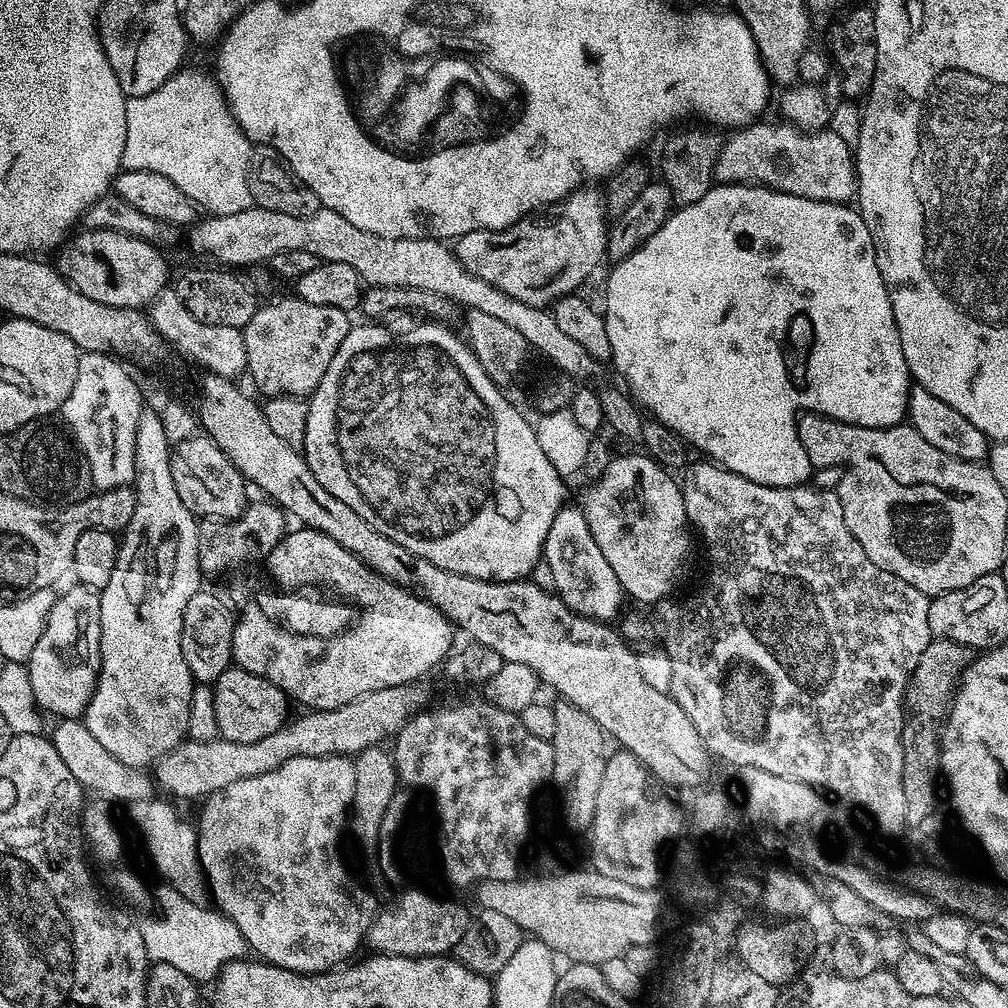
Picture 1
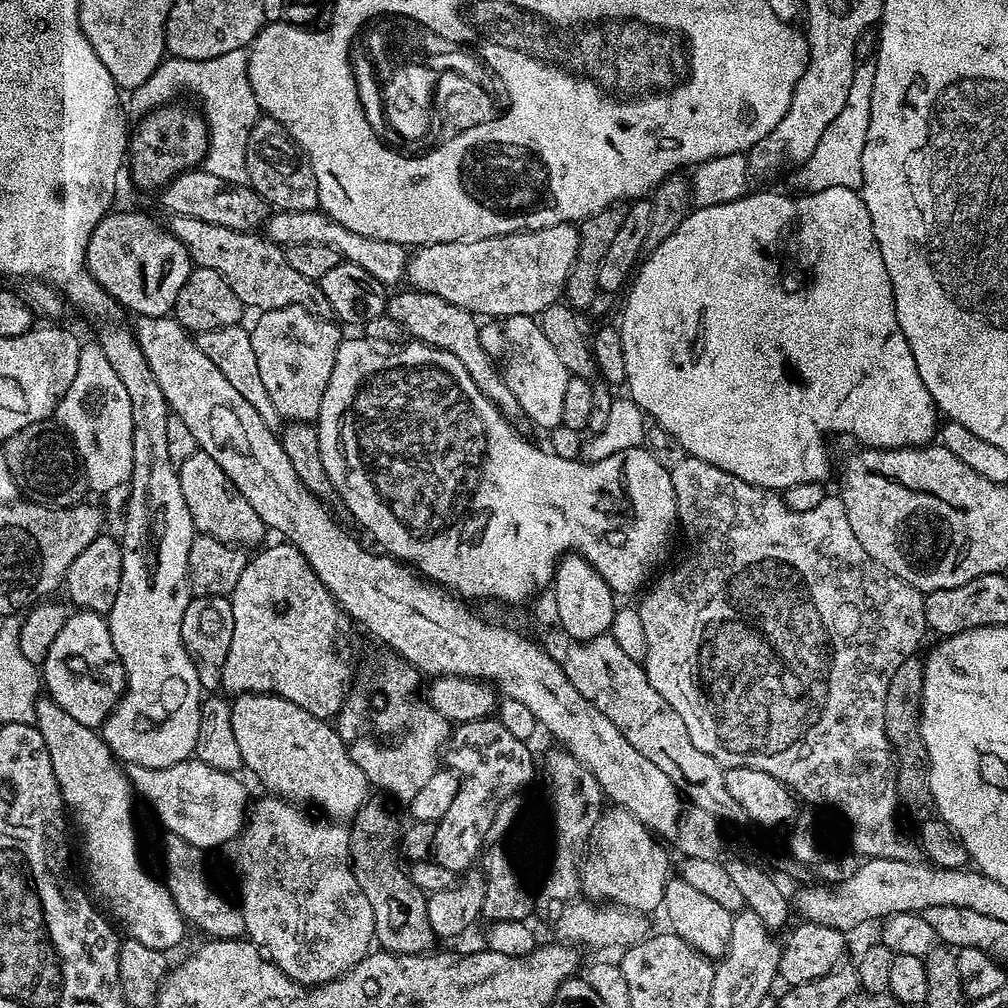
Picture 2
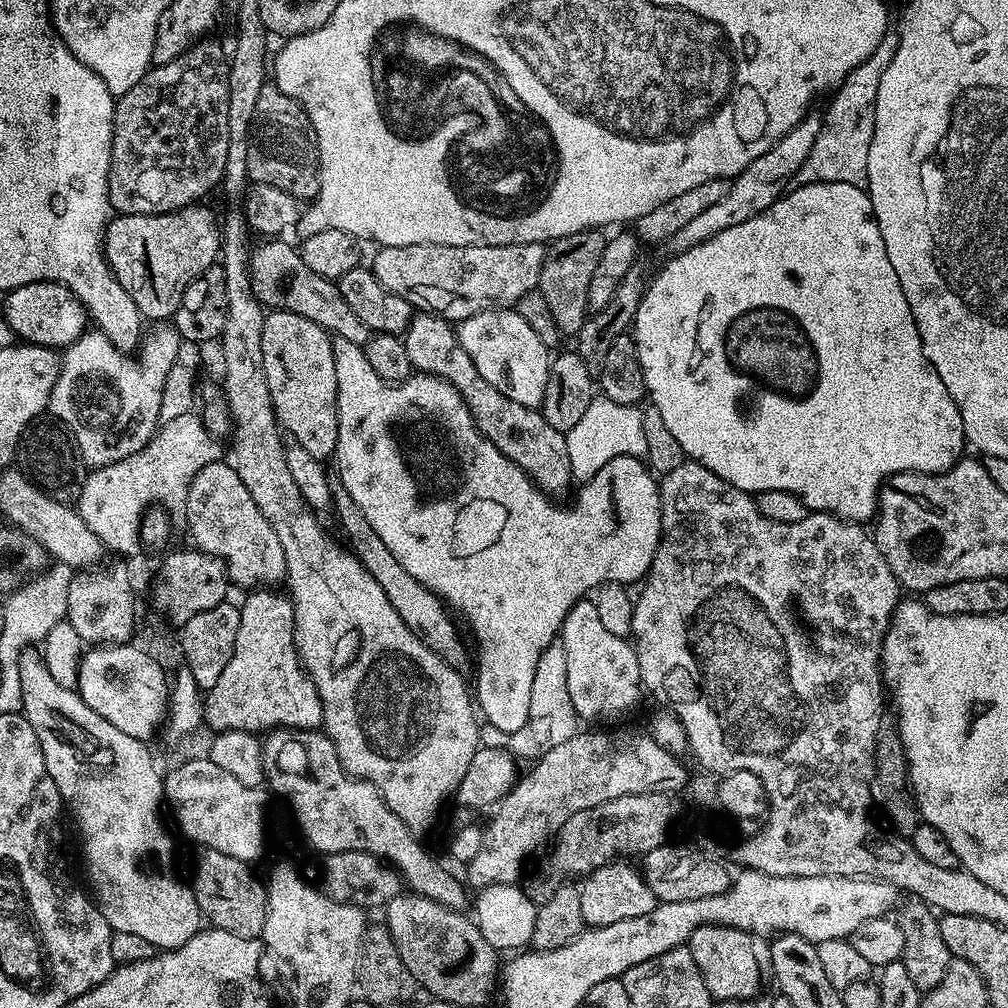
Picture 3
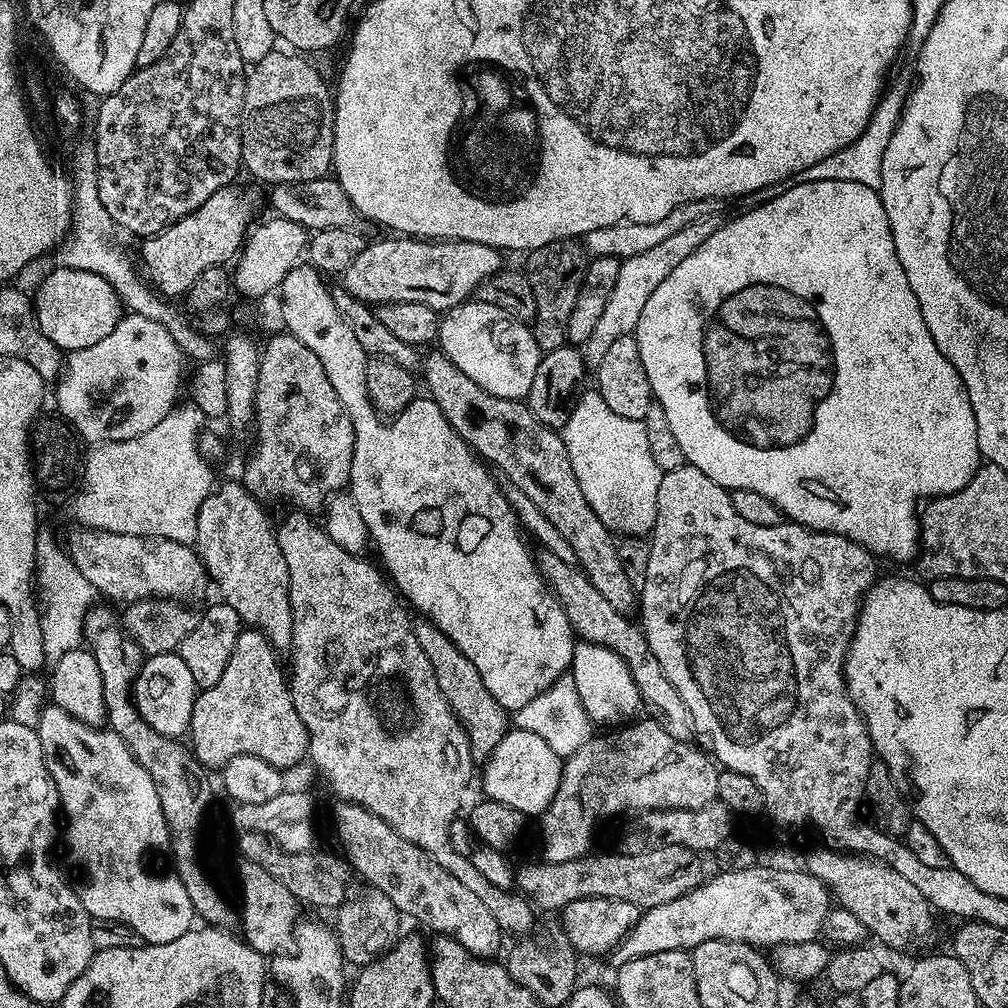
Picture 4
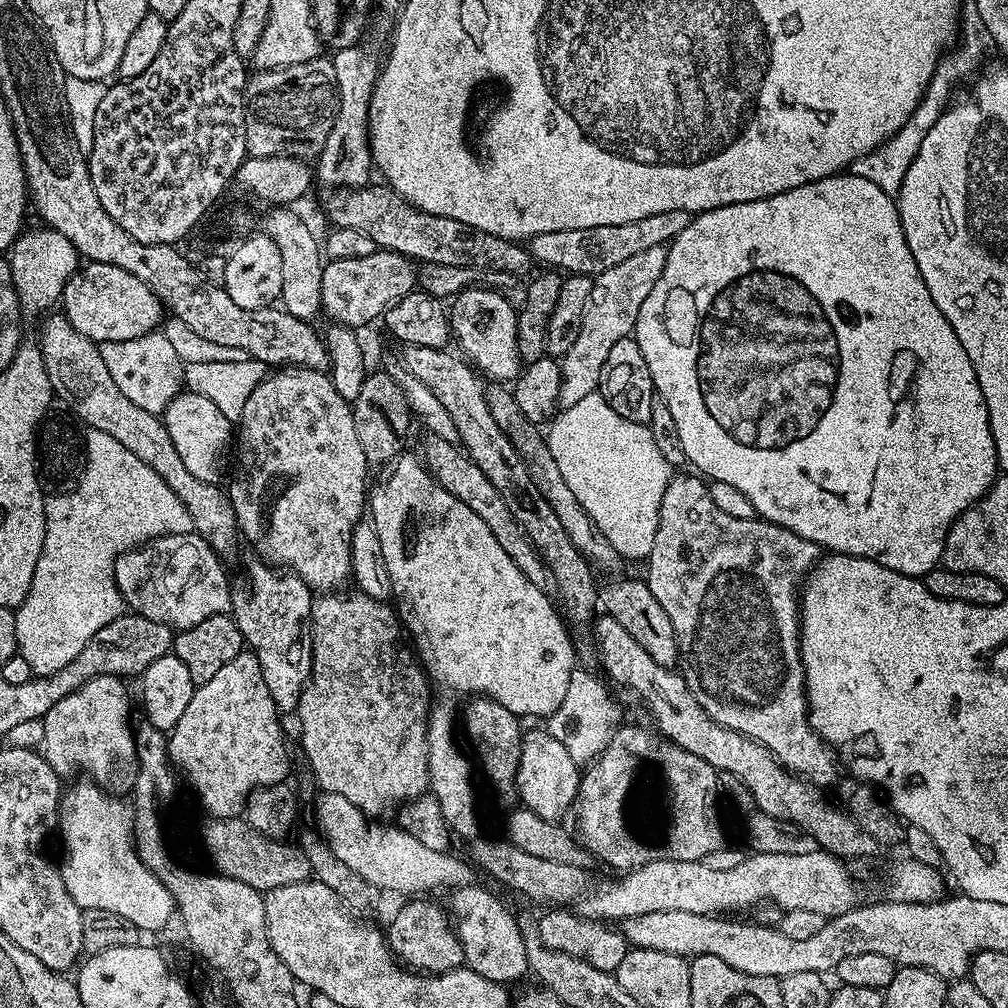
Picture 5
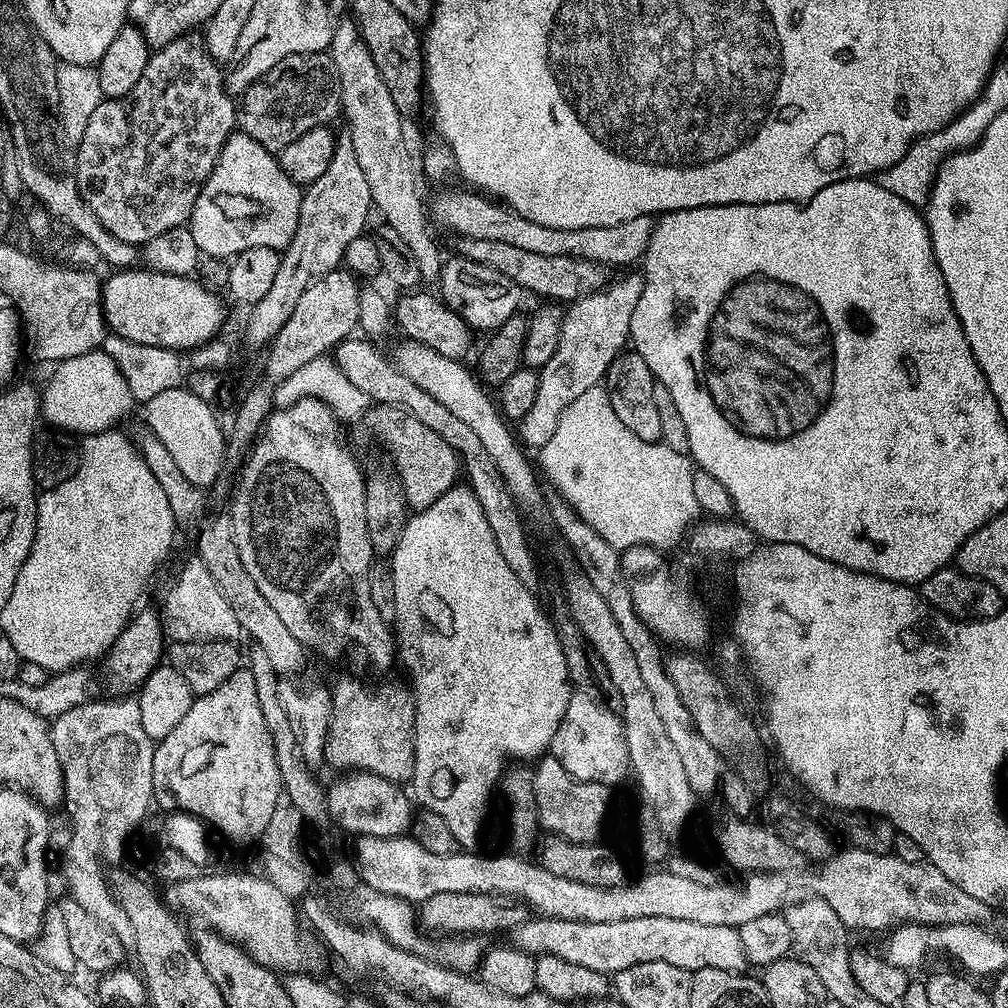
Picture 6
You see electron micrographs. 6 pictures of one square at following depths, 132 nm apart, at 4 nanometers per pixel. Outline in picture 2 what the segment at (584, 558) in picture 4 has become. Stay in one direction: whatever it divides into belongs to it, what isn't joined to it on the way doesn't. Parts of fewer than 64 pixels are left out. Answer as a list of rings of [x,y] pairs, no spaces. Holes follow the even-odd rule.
[[[408,292],[391,293],[388,296],[386,315],[399,321],[400,326],[413,341],[429,344],[438,350],[446,350],[466,366],[466,374],[474,378],[474,386],[486,394],[486,398],[495,404],[498,411],[509,418],[519,417],[521,410],[519,402],[514,398],[513,391],[501,376],[501,369],[497,367],[491,356],[488,356],[479,340],[481,325],[477,317],[471,312],[462,310],[462,306],[454,306],[454,302],[446,302],[446,298],[438,298],[438,294],[429,292]]]

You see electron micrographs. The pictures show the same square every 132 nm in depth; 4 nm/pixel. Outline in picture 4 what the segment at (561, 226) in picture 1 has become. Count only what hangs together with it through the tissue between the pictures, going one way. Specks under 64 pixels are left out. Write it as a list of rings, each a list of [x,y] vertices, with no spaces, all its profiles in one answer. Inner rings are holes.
[[[392,238],[396,240],[376,240],[365,243],[364,249],[342,273],[342,286],[354,298],[369,306],[377,304],[397,304],[398,302],[422,302],[438,314],[463,304],[475,293],[476,287],[487,276],[501,271],[501,249],[482,246],[465,240],[445,240],[429,242],[424,238]]]

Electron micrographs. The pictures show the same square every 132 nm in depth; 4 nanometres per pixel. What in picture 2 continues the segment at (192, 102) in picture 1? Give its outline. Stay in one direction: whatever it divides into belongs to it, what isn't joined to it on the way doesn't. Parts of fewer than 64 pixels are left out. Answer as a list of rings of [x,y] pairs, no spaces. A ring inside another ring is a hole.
[[[239,48],[230,50],[230,54],[218,54],[218,58],[205,60],[165,58],[154,74],[142,82],[142,86],[131,89],[130,96],[134,107],[151,110],[175,101],[172,99],[179,88],[193,88],[196,91],[204,121],[208,123],[208,153],[202,165],[203,171],[222,178],[227,184],[247,185],[246,142],[261,115],[254,90],[248,81],[248,52]]]

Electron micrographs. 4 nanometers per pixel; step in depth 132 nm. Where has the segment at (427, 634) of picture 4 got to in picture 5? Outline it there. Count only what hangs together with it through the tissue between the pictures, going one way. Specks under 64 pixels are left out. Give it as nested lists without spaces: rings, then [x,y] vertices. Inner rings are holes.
[[[474,696],[469,700],[471,701],[465,708],[462,708],[462,728],[464,724],[466,736],[475,754],[473,757],[490,782],[495,802],[503,810],[511,809],[518,798],[516,776],[524,733],[520,728],[521,721],[512,711],[488,697]]]

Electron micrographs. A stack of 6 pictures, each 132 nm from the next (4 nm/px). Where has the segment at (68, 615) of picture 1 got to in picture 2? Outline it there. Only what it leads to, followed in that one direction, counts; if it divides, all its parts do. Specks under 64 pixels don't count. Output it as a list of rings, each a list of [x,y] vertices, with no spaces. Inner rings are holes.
[[[76,610],[69,615],[66,626],[58,632],[58,638],[54,638],[44,659],[42,684],[46,692],[48,688],[47,695],[51,700],[58,706],[62,706],[62,710],[66,710],[70,718],[77,719],[87,728],[99,729],[103,725],[111,712],[116,709],[116,703],[120,697],[123,696],[126,681],[120,656],[112,645],[107,619],[101,613]]]

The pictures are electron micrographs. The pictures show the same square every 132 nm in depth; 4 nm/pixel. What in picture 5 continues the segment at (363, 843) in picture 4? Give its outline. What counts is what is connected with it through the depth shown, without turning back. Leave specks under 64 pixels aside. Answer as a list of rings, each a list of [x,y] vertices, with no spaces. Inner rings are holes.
[[[475,886],[455,887],[451,889],[449,896],[452,897],[450,897],[448,900],[449,905],[447,904],[447,907],[450,909],[451,919],[454,921],[454,931],[456,937],[460,939],[460,945],[464,951],[464,964],[467,965],[467,967],[475,970],[478,974],[482,974],[482,978],[490,978],[490,982],[498,982],[499,984],[503,984],[505,986],[512,986],[512,983],[514,983],[515,980],[522,979],[523,976],[526,976],[526,973],[528,972],[528,959],[526,958],[524,932],[522,931],[522,927],[520,928],[519,924],[516,922],[515,918],[512,917],[511,912],[492,893],[486,892],[482,888],[474,887]]]

